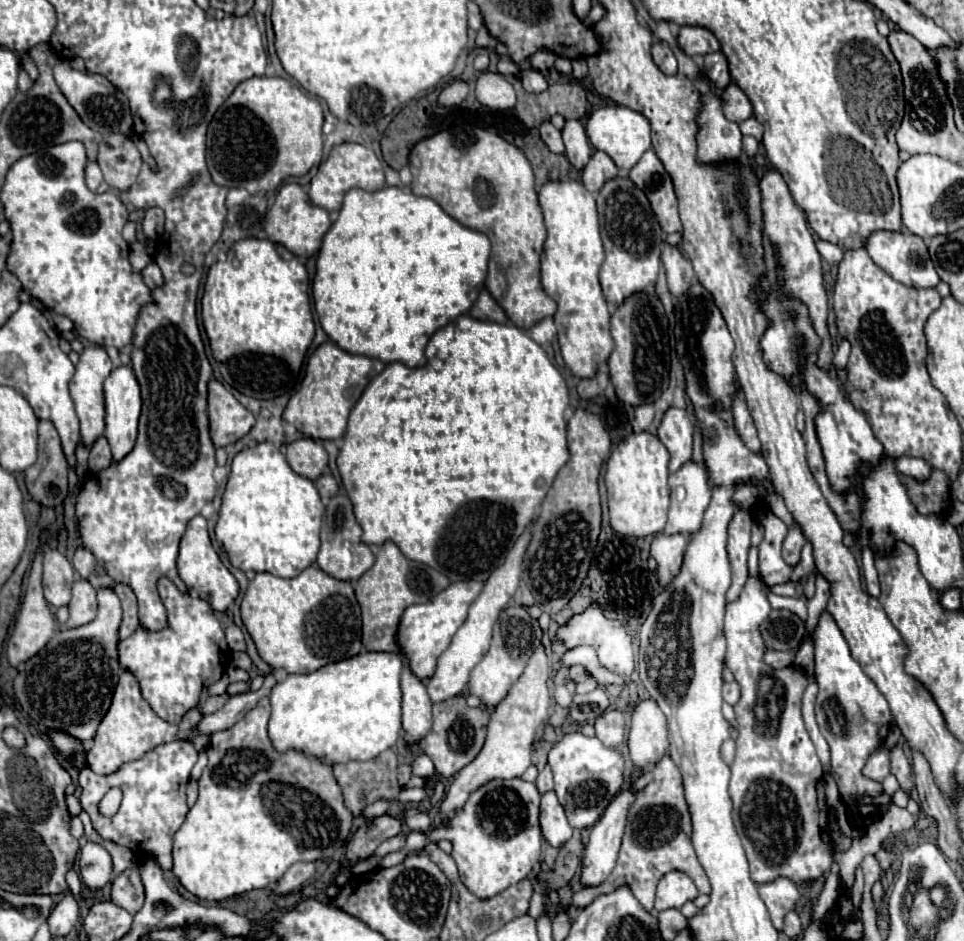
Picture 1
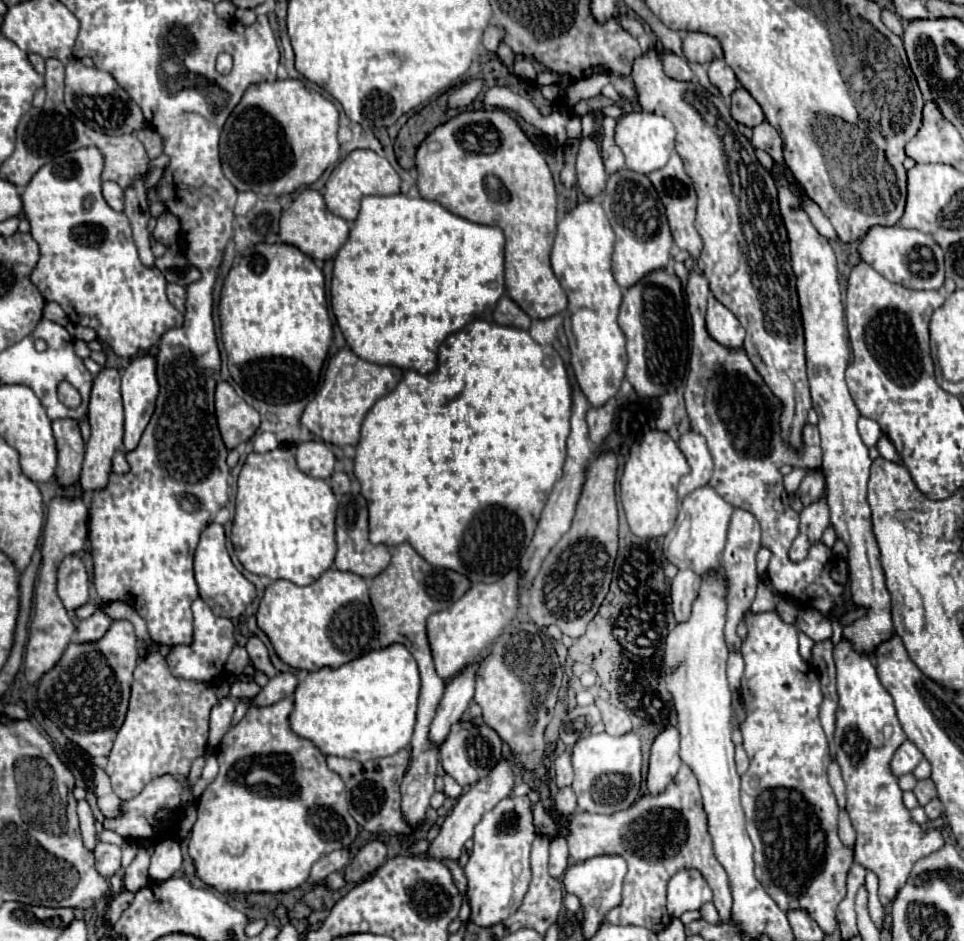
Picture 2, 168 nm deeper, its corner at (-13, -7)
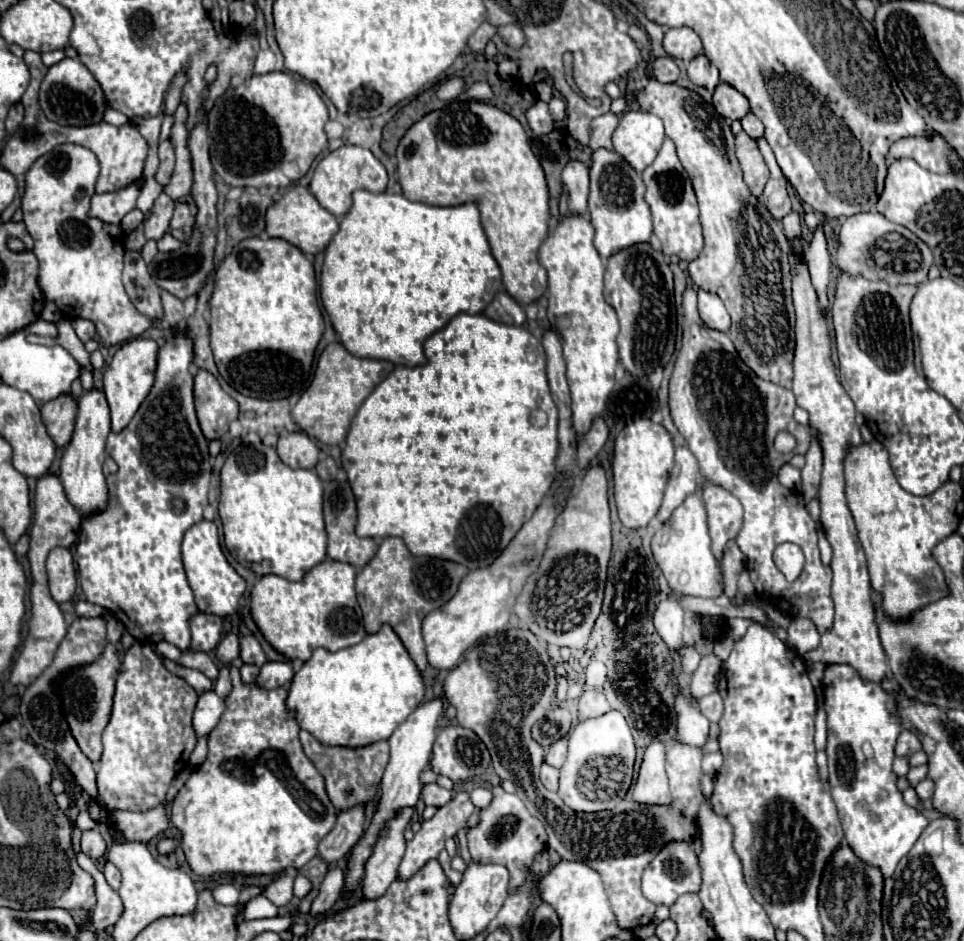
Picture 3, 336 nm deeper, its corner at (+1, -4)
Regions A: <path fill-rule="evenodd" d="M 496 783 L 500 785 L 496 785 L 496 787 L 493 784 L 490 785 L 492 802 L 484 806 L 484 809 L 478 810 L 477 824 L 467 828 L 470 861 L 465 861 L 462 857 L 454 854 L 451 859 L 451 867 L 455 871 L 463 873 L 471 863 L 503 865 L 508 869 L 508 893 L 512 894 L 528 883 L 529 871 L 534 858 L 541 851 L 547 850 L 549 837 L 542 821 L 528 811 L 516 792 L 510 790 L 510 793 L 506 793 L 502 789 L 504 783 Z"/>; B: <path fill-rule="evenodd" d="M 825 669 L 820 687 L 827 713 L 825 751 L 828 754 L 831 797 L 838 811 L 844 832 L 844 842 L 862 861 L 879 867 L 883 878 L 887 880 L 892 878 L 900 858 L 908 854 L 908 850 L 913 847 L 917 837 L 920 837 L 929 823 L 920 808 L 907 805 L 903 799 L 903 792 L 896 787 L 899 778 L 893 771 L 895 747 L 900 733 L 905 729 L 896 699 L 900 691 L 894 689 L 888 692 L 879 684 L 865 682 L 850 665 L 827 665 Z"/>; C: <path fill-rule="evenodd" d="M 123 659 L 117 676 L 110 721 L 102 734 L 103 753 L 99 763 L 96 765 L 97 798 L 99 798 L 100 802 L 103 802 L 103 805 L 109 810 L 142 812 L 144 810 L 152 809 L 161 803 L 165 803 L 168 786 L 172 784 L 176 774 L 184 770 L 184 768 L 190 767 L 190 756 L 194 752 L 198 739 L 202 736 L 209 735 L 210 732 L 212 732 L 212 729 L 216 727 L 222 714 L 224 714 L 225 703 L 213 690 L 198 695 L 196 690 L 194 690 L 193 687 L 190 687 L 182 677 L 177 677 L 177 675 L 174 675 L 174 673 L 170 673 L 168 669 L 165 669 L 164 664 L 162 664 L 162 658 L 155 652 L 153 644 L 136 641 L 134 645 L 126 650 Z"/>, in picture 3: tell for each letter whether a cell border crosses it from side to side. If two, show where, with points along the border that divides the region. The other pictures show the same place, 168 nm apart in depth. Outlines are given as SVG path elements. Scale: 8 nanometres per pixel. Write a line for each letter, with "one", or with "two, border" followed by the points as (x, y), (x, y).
A: one
B: one
C: two, border (199, 695), (192, 714), (192, 725), (198, 738)

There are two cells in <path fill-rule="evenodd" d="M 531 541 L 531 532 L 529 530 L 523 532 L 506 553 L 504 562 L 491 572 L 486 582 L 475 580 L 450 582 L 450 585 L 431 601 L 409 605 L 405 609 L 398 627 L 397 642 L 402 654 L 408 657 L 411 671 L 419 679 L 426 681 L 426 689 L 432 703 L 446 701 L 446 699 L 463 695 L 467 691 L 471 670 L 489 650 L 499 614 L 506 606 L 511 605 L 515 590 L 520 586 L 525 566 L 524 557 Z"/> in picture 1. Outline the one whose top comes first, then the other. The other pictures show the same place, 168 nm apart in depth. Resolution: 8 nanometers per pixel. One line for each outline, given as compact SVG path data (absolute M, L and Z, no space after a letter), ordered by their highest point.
M529 530L517 538L513 547L506 553L504 562L491 572L484 582L481 593L469 606L466 620L453 635L449 647L440 655L435 673L430 677L430 680L426 681L426 689L432 703L446 701L446 699L463 695L467 691L471 670L477 666L489 650L499 614L506 606L511 605L515 590L520 586L525 566L524 557L531 541L532 536Z
M481 581L450 582L441 593L427 603L409 605L405 609L398 627L397 642L402 654L408 657L411 671L424 681L430 680L436 670L437 661L451 639L468 616L469 606L479 596L484 586Z

